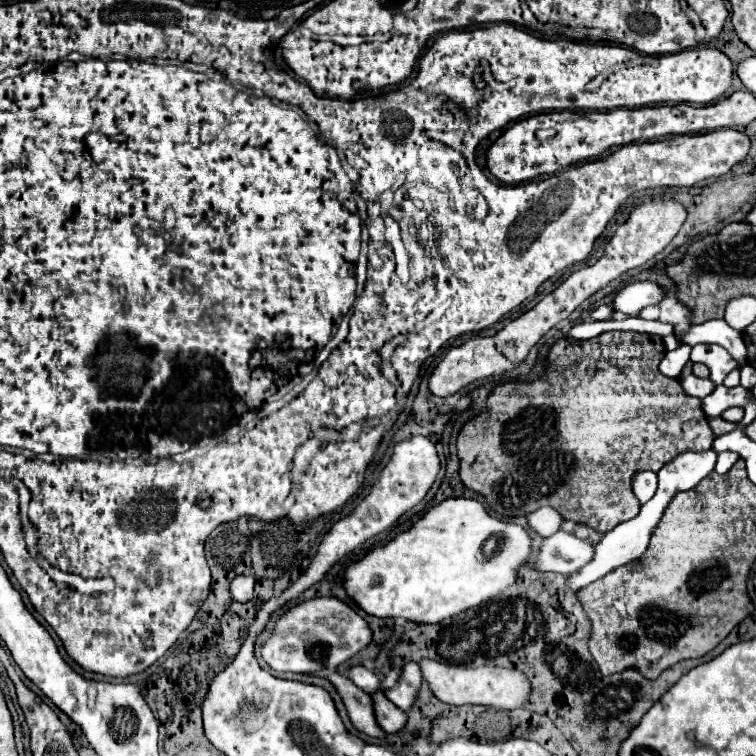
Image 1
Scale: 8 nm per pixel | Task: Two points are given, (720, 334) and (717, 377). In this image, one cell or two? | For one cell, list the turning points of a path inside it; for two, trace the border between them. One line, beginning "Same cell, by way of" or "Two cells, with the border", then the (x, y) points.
Two cells, with the border (691, 348), (700, 343), (721, 345), (735, 360), (739, 361), (741, 367)

